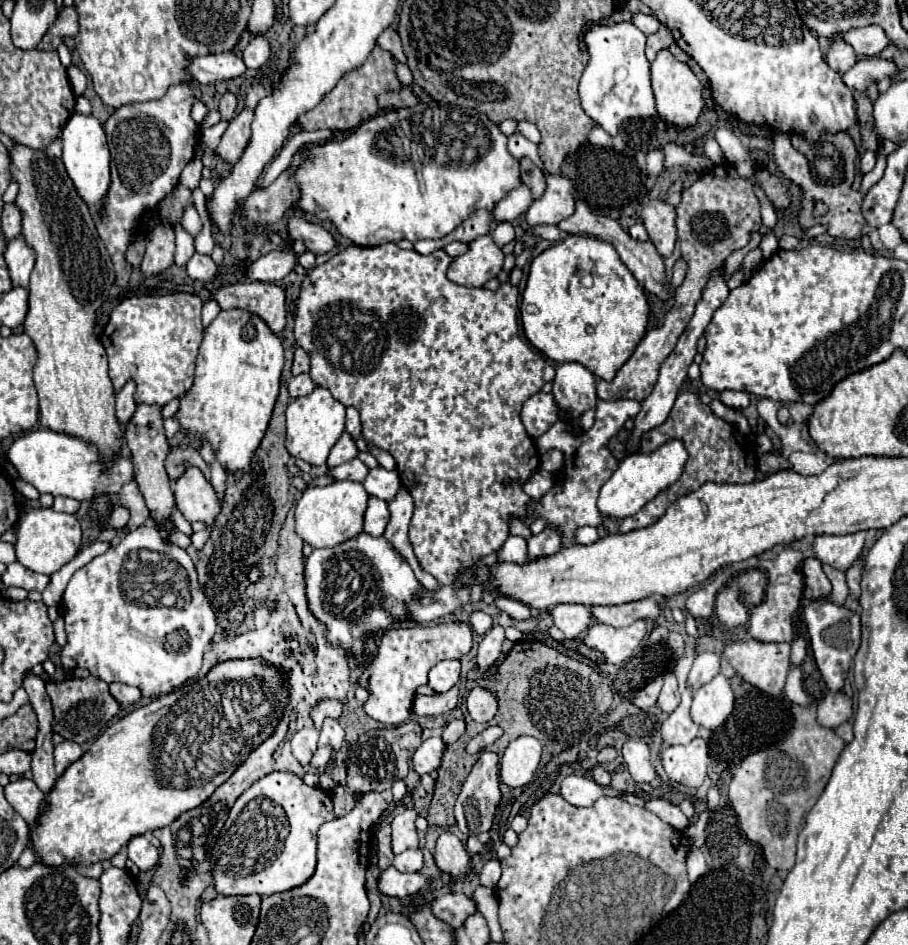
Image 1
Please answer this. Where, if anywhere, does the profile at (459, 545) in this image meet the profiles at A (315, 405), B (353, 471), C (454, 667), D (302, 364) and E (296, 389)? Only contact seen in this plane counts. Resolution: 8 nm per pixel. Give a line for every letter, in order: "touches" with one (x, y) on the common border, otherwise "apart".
A: touches (332, 395)
B: apart
C: apart
D: touches (307, 354)
E: touches (312, 379)

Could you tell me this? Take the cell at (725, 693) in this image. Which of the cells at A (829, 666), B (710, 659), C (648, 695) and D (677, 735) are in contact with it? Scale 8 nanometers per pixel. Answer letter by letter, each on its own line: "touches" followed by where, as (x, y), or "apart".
A: apart
B: touches (708, 682)
C: apart
D: touches (690, 714)

